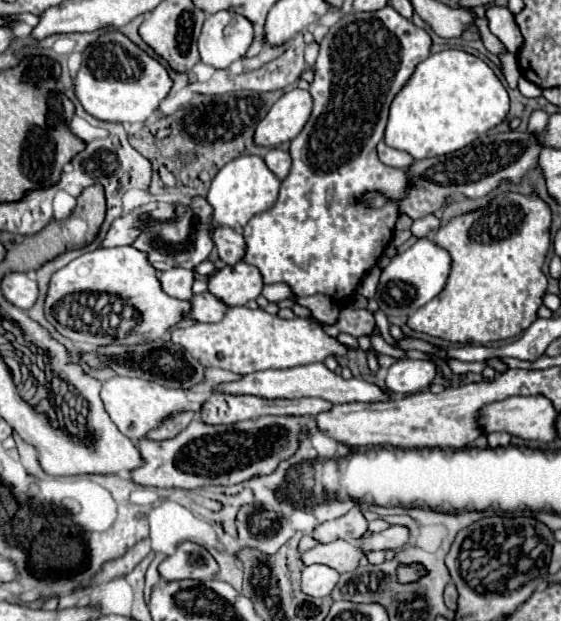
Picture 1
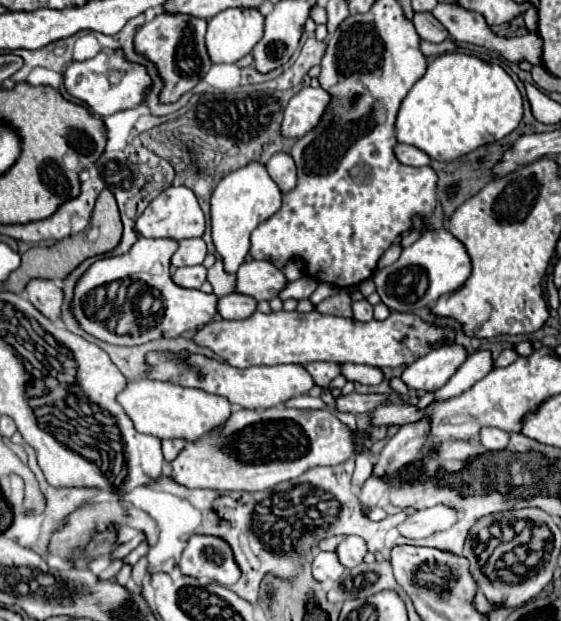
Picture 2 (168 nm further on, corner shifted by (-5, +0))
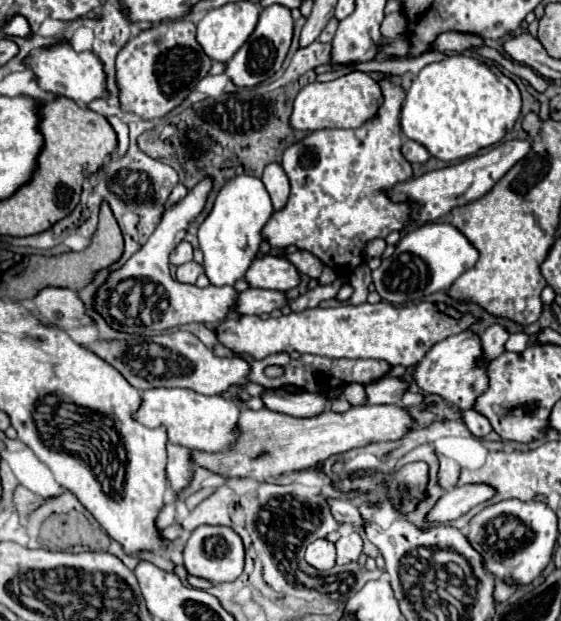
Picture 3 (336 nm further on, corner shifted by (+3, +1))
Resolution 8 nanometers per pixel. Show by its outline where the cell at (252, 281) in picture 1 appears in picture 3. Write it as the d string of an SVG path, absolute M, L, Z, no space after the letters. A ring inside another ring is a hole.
M264 256L252 262L252 266L246 272L246 280L252 288L290 290L300 284L300 272L286 258Z

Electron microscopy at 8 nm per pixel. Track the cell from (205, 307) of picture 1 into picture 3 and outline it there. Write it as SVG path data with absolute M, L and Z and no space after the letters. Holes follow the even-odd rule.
M250 288L238 296L236 312L240 314L270 314L272 310L280 310L288 304L286 292L280 290L262 290L262 288Z

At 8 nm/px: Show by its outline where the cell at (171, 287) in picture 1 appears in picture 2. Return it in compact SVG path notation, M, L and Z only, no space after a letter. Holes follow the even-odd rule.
M204 265L180 267L172 273L172 281L186 289L200 289L200 285L206 281L206 269L204 269Z

